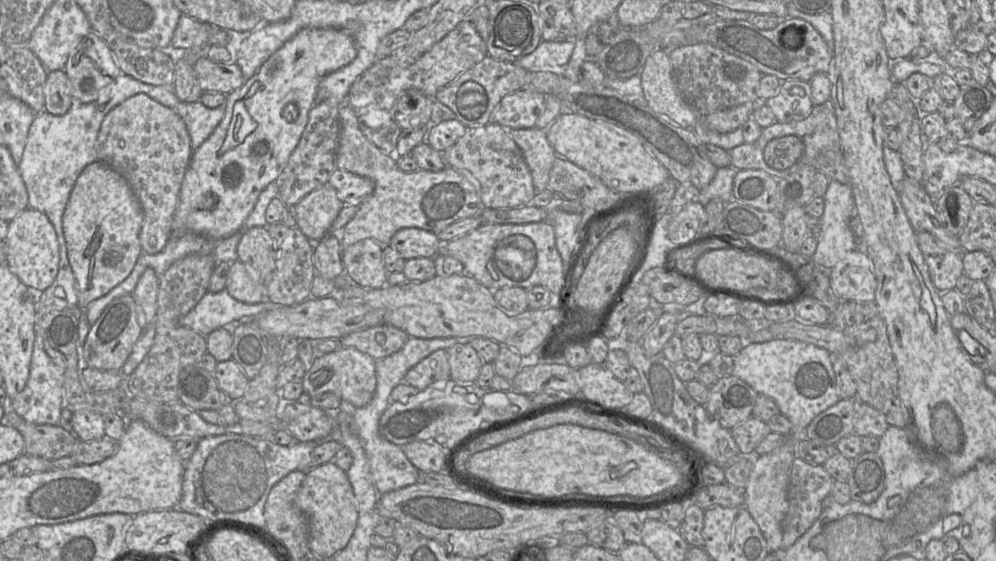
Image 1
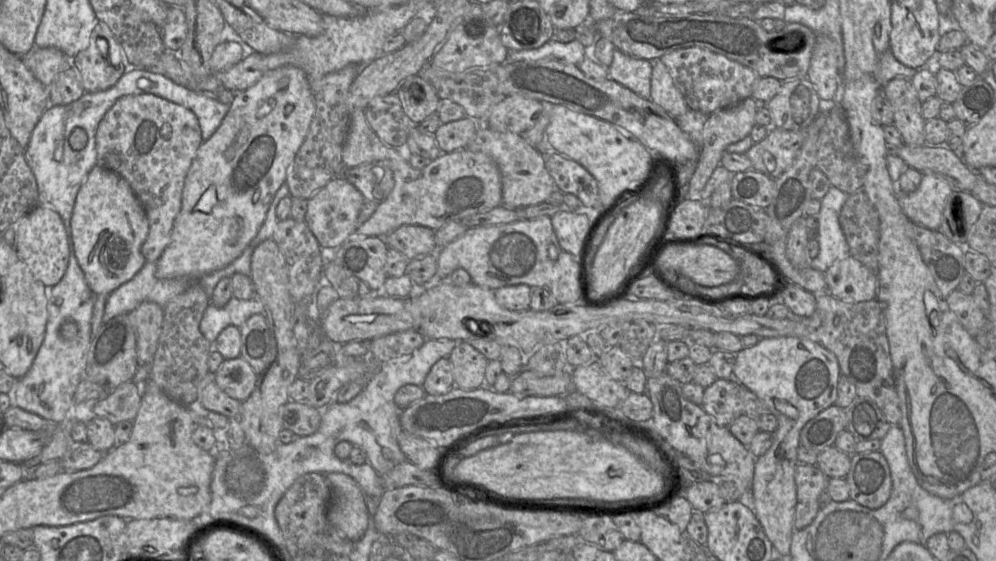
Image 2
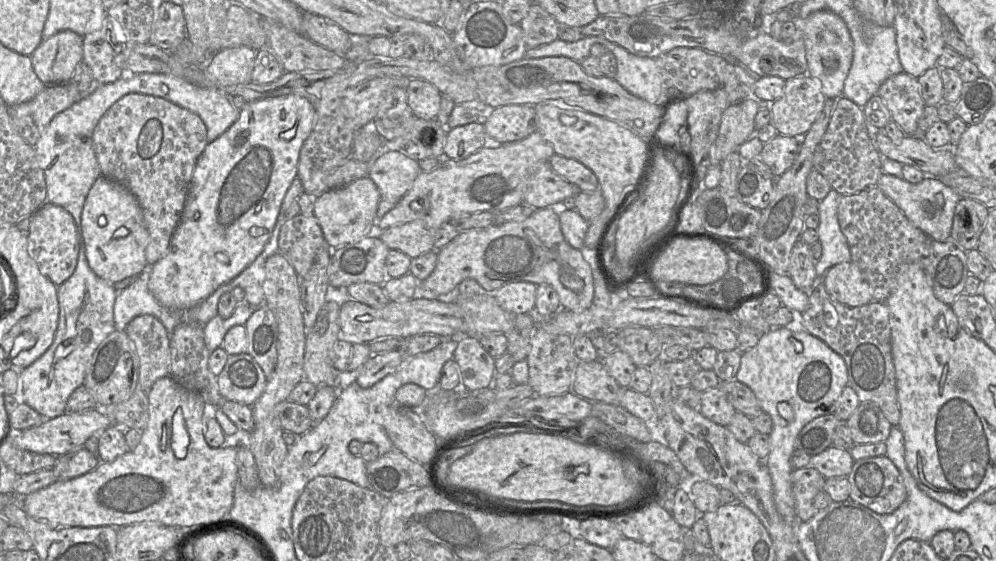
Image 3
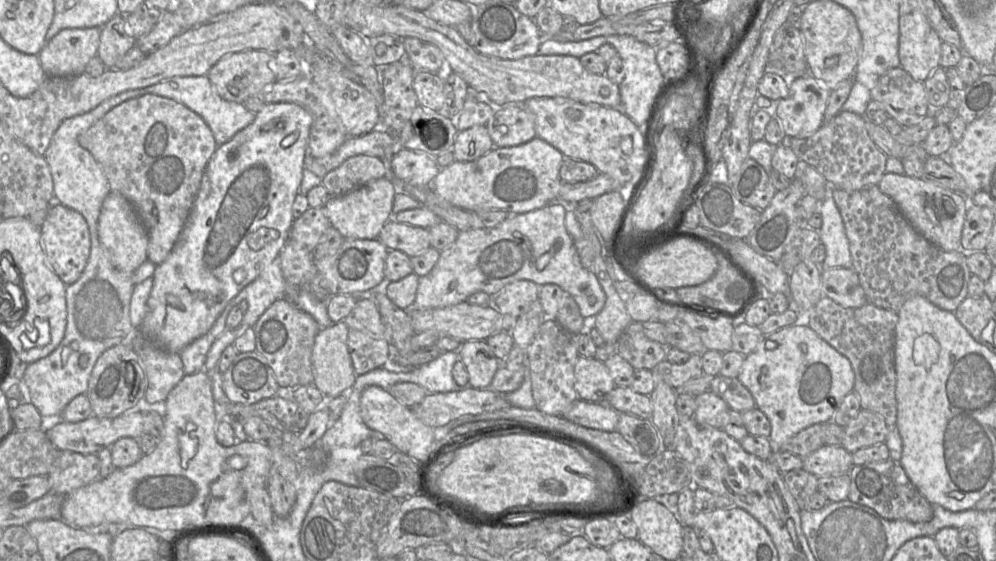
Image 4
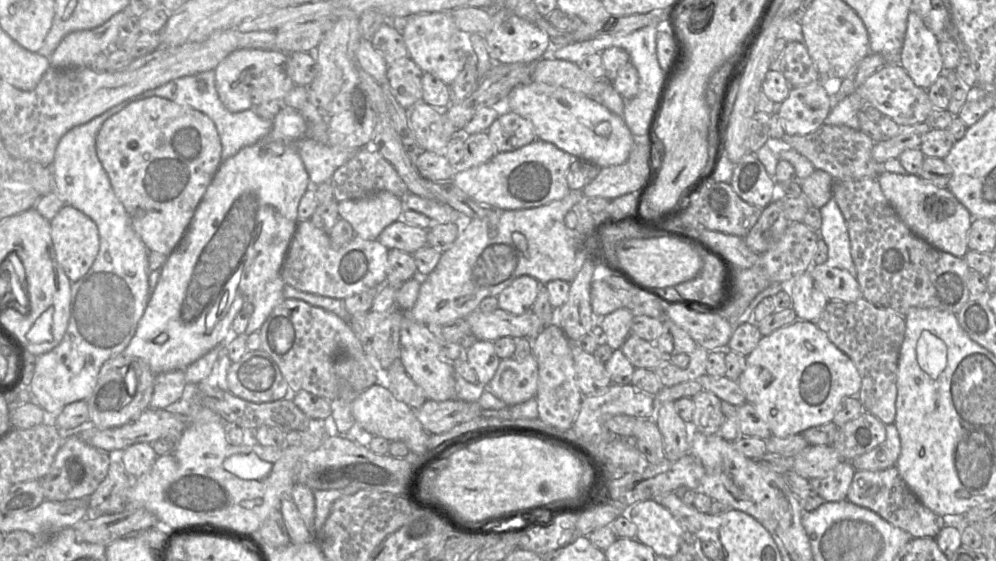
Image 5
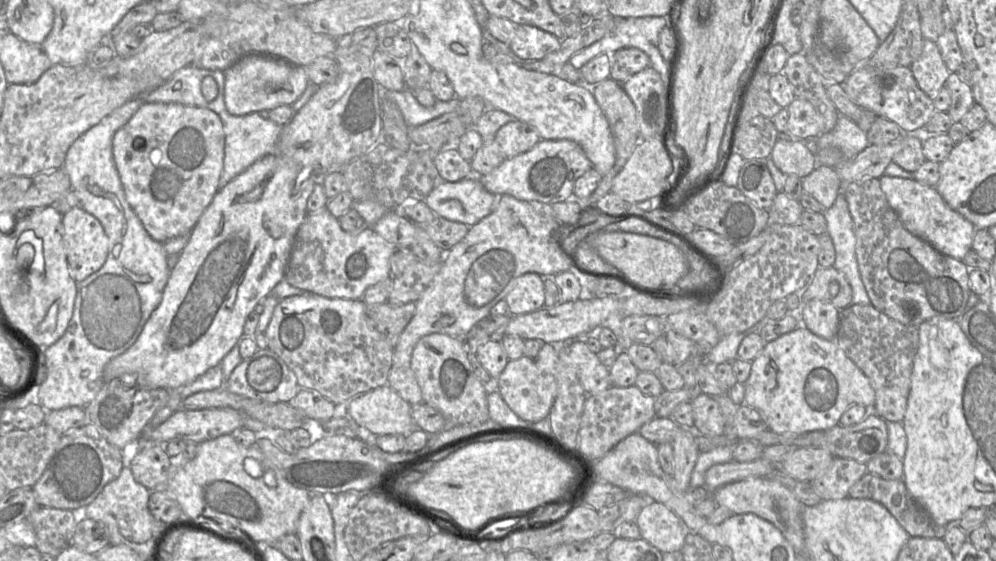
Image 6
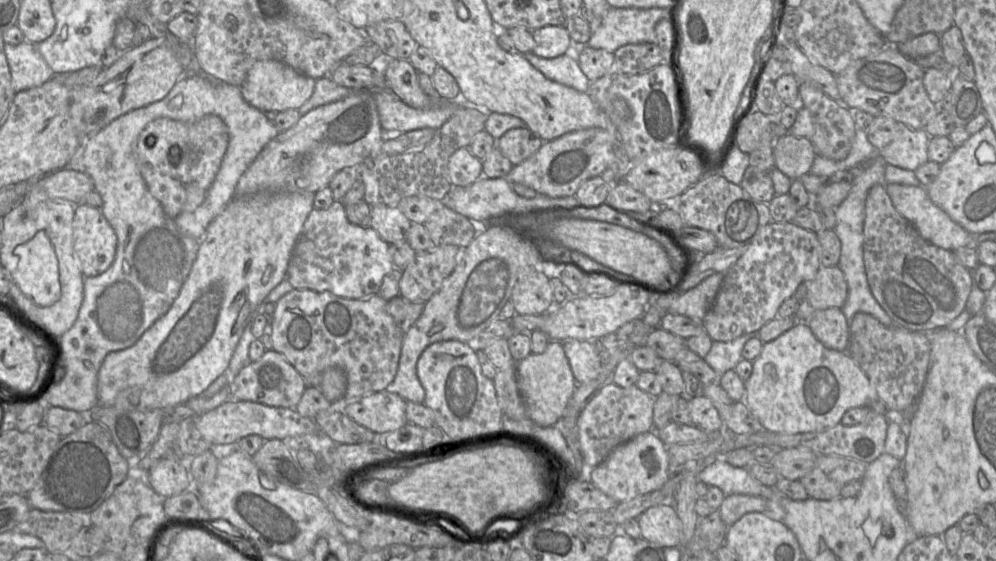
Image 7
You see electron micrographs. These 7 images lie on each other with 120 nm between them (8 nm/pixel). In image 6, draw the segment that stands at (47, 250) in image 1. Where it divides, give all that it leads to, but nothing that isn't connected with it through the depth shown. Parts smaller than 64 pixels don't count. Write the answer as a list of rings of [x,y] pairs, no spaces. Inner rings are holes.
[[[81,207],[64,213],[62,226],[69,273],[81,282],[105,263],[108,238],[98,219]]]

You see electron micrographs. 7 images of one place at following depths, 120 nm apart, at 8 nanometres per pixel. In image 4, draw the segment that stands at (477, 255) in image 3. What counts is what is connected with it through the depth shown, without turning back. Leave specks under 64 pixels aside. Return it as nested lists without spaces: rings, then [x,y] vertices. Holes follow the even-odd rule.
[[[550,203],[526,213],[510,215],[492,228],[470,229],[459,232],[456,241],[440,253],[440,257],[426,276],[420,277],[414,307],[441,308],[459,304],[475,292],[496,295],[505,285],[517,280],[530,280],[538,286],[556,284],[577,303],[583,318],[595,317],[604,307],[606,295],[596,275],[581,265],[575,243],[565,227],[566,207]]]

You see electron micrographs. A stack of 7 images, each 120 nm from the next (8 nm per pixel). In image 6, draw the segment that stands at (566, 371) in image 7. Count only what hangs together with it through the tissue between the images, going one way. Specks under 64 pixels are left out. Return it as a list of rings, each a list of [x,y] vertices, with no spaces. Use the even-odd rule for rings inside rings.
[[[544,343],[534,358],[522,356],[509,360],[497,379],[497,391],[508,407],[521,419],[538,422],[549,416],[557,395],[555,368],[558,360],[558,346]]]

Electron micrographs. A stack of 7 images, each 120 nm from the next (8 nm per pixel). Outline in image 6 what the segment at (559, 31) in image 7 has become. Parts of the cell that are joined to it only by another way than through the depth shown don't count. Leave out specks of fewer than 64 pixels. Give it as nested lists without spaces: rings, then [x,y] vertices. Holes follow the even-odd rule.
[[[525,24],[516,26],[515,35],[509,43],[515,55],[524,60],[541,60],[557,51],[560,45],[561,40],[552,33]]]

